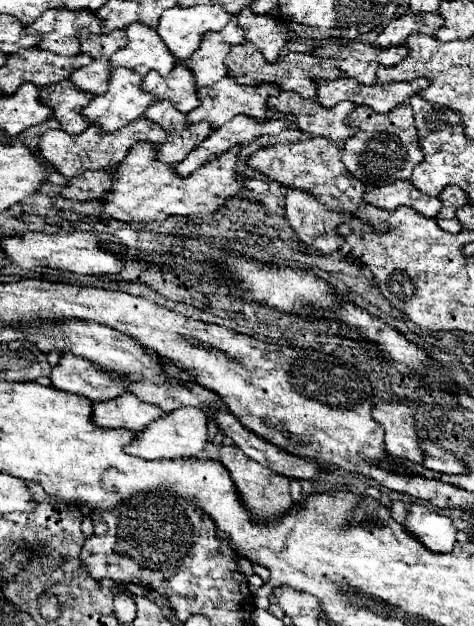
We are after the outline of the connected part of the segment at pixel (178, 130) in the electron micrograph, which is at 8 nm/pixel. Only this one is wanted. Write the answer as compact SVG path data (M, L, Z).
M158 100L156 104L148 106L142 116L160 124L168 132L168 140L158 146L156 156L158 160L172 166L182 162L190 150L196 148L212 132L212 126L206 122L186 124L186 114L176 112L170 100Z

